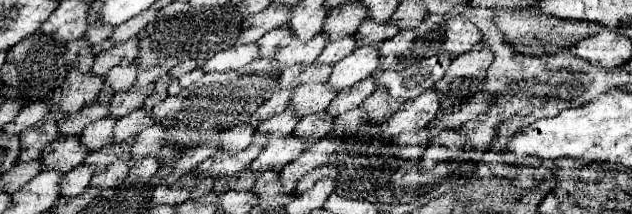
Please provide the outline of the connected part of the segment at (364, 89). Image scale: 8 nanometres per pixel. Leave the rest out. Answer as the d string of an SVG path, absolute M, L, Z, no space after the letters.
M364 78L362 82L354 84L352 88L338 92L336 100L332 100L330 106L326 108L326 114L328 114L330 118L338 118L340 114L344 114L344 112L348 112L348 110L360 106L374 90L376 90L374 80L372 80L372 78Z

